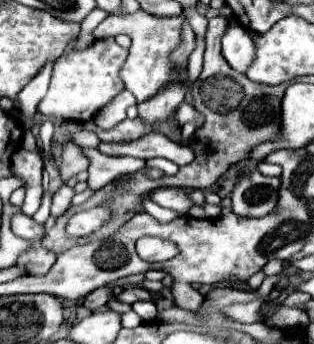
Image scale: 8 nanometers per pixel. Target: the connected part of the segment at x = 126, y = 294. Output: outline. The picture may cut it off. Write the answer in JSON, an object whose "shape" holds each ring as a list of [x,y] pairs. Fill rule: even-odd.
{"shape":[[[124,287],[118,295],[116,295],[116,301],[120,303],[136,303],[136,301],[146,301],[146,299],[152,299],[150,291],[142,289],[142,287]]]}

